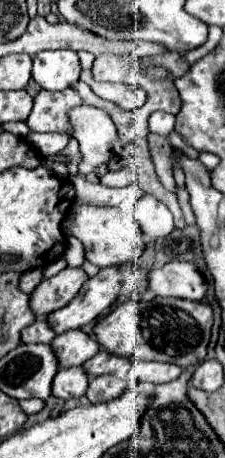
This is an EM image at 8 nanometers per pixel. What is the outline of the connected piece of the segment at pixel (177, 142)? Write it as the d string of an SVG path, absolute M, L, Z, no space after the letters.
M174 130L169 134L168 137L172 148L182 150L186 156L190 156L190 158L198 158L199 151L196 150L196 148L192 148L192 146L188 145Z

